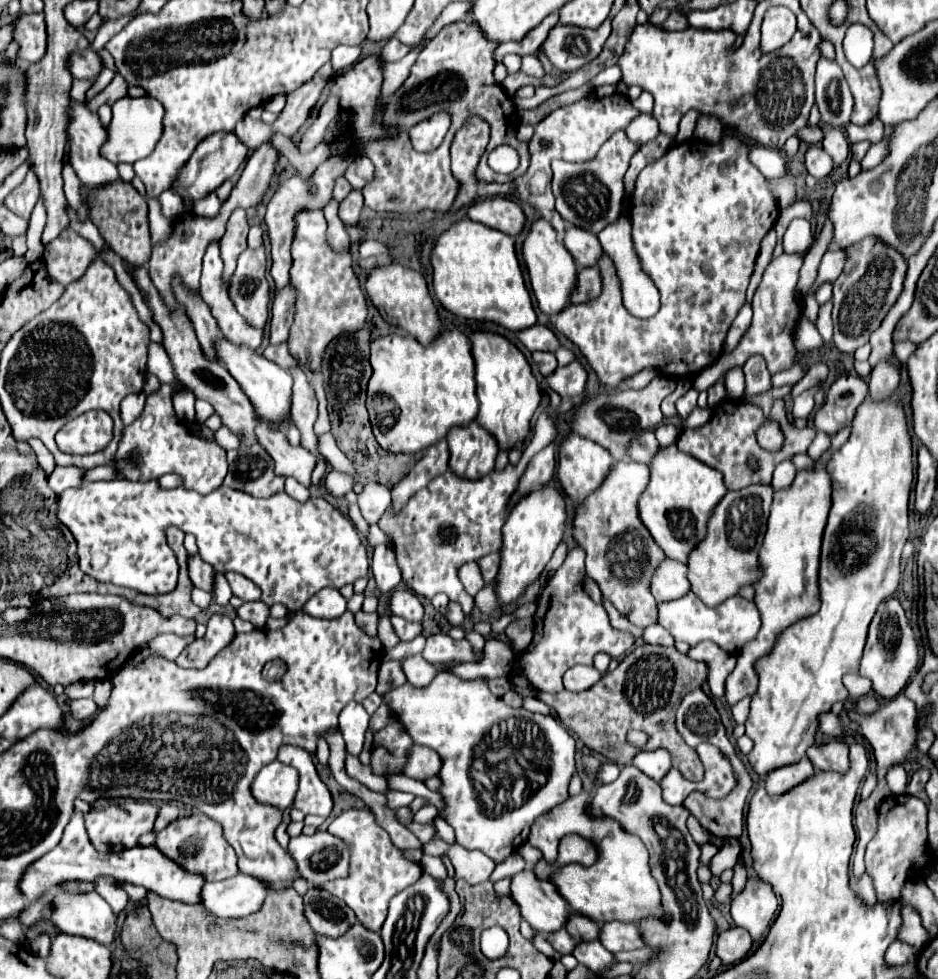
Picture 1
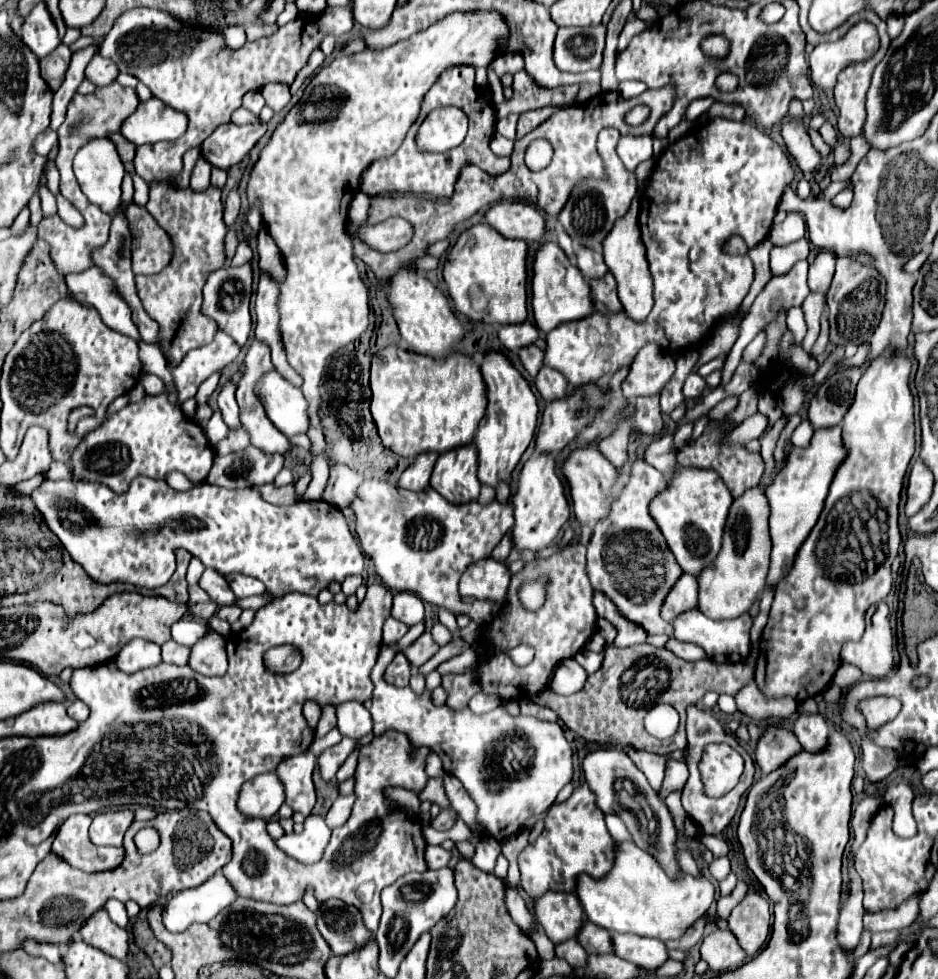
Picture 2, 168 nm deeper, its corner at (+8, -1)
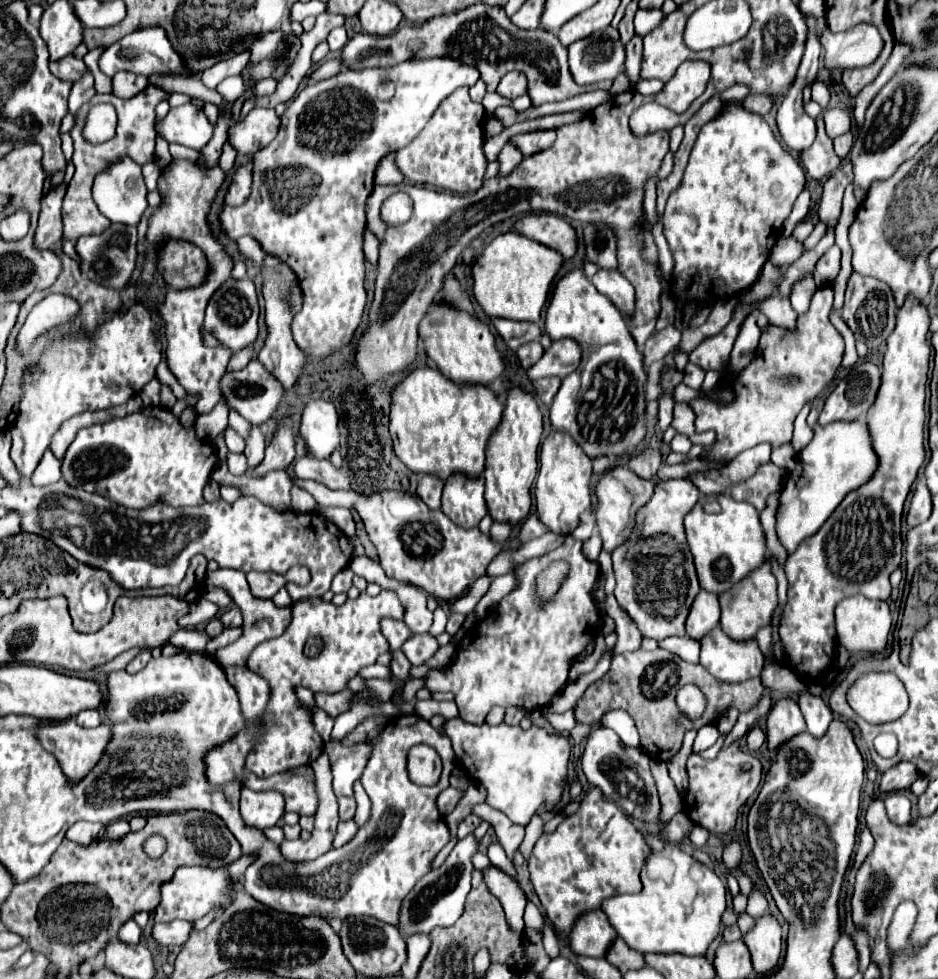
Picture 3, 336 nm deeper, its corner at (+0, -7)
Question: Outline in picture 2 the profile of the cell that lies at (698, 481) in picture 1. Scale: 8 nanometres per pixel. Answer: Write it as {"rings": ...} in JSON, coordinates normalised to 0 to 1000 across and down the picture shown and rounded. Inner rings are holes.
{"rings":[[[727,476],[712,488],[712,496],[695,509],[693,527],[729,584],[744,588],[748,578],[761,574],[768,562],[770,537],[774,533],[778,513],[780,507],[763,480],[738,480]]]}

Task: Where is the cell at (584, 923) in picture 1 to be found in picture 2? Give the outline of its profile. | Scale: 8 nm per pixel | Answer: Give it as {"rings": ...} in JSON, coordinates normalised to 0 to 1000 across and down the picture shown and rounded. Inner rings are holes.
{"rings":[[[623,940],[618,952],[616,952],[616,962],[620,964],[620,968],[625,968],[627,974],[646,974],[652,972],[650,966],[650,952]]]}

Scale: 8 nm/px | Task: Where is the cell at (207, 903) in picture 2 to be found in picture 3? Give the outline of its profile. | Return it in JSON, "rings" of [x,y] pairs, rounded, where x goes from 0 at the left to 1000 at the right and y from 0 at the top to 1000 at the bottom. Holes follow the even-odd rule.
{"rings":[[[183,940],[179,944],[164,944],[162,948],[162,958],[171,966],[183,966],[183,964],[198,964],[200,956],[205,952],[205,944],[196,940]]]}

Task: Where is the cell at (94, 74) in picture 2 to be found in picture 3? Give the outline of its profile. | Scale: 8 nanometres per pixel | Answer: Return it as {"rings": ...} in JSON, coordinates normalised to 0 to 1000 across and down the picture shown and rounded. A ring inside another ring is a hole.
{"rings":[[[126,74],[126,78],[119,80],[122,96],[128,100],[143,100],[158,88],[158,80],[143,74]]]}

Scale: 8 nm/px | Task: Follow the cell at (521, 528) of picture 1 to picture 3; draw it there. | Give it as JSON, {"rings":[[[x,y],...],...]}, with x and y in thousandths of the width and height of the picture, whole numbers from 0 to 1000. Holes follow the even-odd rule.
{"rings":[[[586,441],[576,456],[576,476],[571,488],[571,521],[576,531],[591,545],[608,545],[618,525],[631,517],[631,470],[610,449],[606,441]]]}

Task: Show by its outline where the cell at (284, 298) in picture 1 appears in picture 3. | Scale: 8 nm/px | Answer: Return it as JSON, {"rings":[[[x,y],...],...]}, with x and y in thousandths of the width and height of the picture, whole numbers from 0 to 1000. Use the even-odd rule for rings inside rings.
{"rings":[[[271,366],[264,370],[262,376],[252,378],[252,380],[241,380],[235,386],[235,400],[237,400],[237,409],[243,413],[243,417],[252,419],[258,427],[262,427],[269,433],[279,433],[284,431],[290,421],[294,419],[303,396],[296,392],[296,388],[292,388],[292,384],[284,382],[284,376],[279,376],[279,372]]]}

